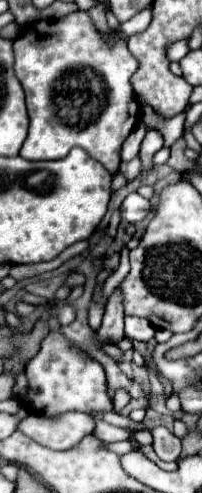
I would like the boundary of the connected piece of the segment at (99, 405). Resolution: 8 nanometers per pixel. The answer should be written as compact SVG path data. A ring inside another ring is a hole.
M51 329L51 333L43 339L41 351L27 363L27 407L43 415L61 415L65 411L111 411L113 403L107 393L107 381L103 367L87 357L83 351L67 343L67 339L59 333L59 329Z

